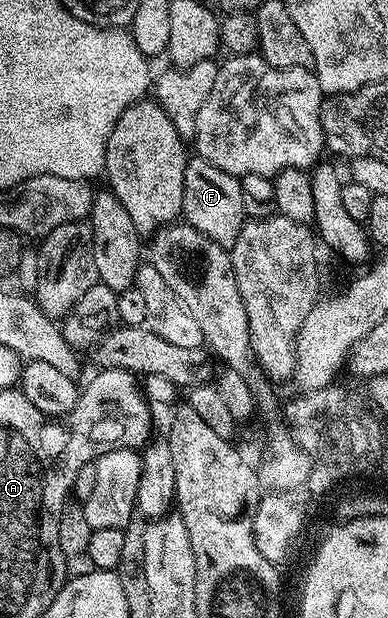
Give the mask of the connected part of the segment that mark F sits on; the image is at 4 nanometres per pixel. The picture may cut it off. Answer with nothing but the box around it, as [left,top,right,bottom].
[182,158,246,248]

